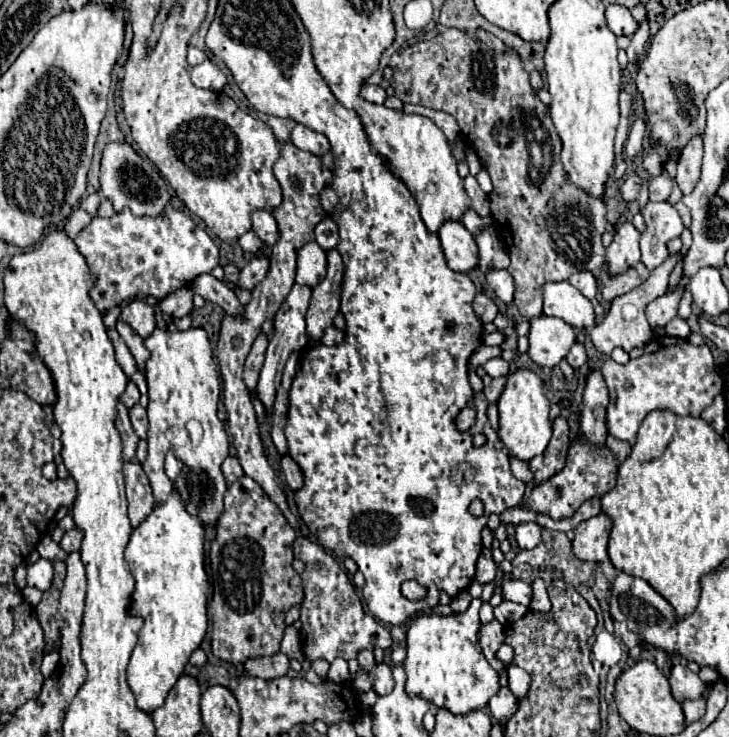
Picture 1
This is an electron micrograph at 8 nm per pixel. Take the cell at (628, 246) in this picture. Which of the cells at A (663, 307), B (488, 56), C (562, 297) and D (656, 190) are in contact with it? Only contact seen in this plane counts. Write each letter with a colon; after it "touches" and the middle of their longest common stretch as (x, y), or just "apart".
A: apart
B: touches (605, 256)
C: apart
D: apart

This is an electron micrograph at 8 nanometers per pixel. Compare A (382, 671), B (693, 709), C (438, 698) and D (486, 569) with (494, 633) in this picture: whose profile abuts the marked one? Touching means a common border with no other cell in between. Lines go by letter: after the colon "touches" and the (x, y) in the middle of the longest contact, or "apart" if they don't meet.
A: apart
B: apart
C: touches (482, 651)
D: apart

